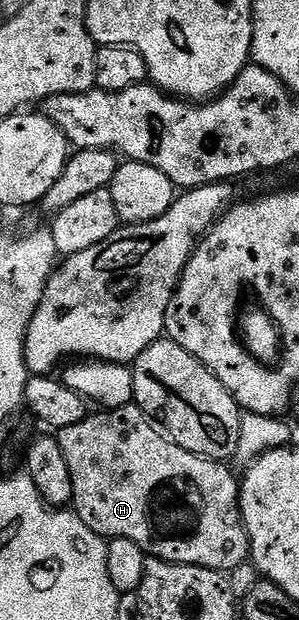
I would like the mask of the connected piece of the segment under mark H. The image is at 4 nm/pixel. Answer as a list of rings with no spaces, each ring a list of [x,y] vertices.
[[[134,403],[122,405],[116,409],[103,409],[95,412],[87,416],[84,421],[73,423],[71,427],[60,429],[57,433],[61,443],[61,451],[65,451],[65,460],[69,463],[69,475],[73,479],[73,499],[71,500],[73,512],[79,516],[81,523],[85,523],[85,527],[89,527],[89,531],[93,531],[98,537],[104,539],[112,537],[129,539],[131,542],[137,543],[137,547],[141,547],[148,558],[159,557],[163,561],[172,561],[178,565],[196,565],[206,569],[228,571],[227,569],[235,569],[242,561],[248,560],[247,532],[243,526],[243,517],[239,513],[240,478],[236,474],[234,477],[226,469],[228,466],[224,462],[214,461],[211,457],[202,457],[193,451],[185,451],[185,447],[181,447],[172,441],[166,433],[160,431],[156,422],[152,421]]]

